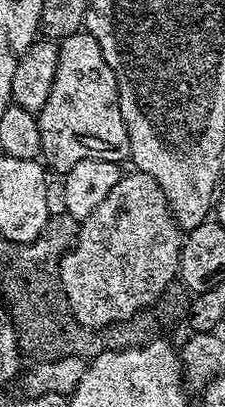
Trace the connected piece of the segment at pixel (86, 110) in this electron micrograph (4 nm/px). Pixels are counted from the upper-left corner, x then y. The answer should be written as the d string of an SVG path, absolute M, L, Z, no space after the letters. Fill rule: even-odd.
M81 30L70 34L65 40L59 41L58 47L58 70L54 74L54 86L50 86L50 98L46 98L46 106L42 106L42 110L37 115L38 130L42 134L42 160L49 169L57 168L57 173L67 173L69 168L72 168L78 162L83 160L115 160L124 162L129 159L128 151L130 150L130 138L128 137L128 127L122 118L122 110L120 109L120 95L118 94L118 82L114 78L114 70L110 70L110 62L106 62L106 58L102 58L102 46L98 46L98 42L86 30Z

